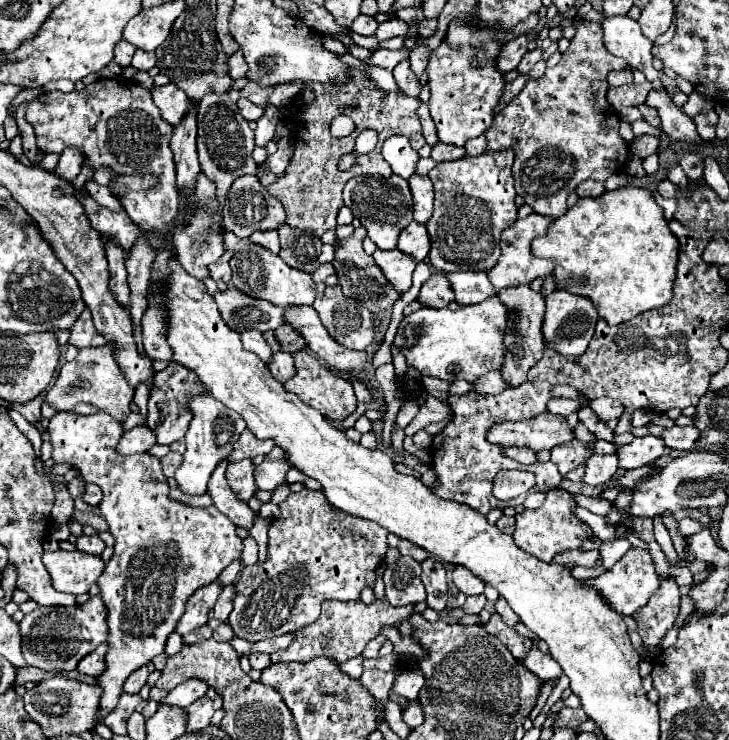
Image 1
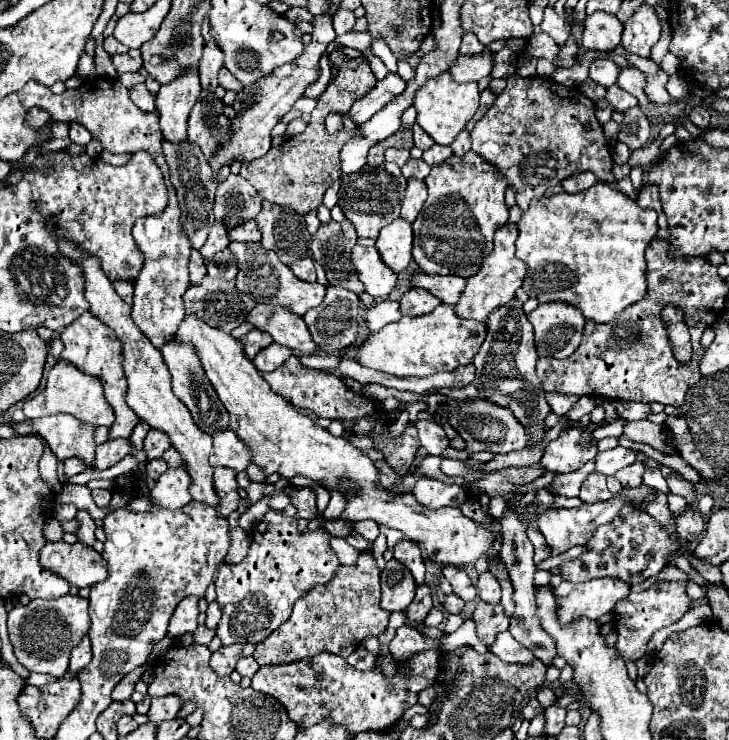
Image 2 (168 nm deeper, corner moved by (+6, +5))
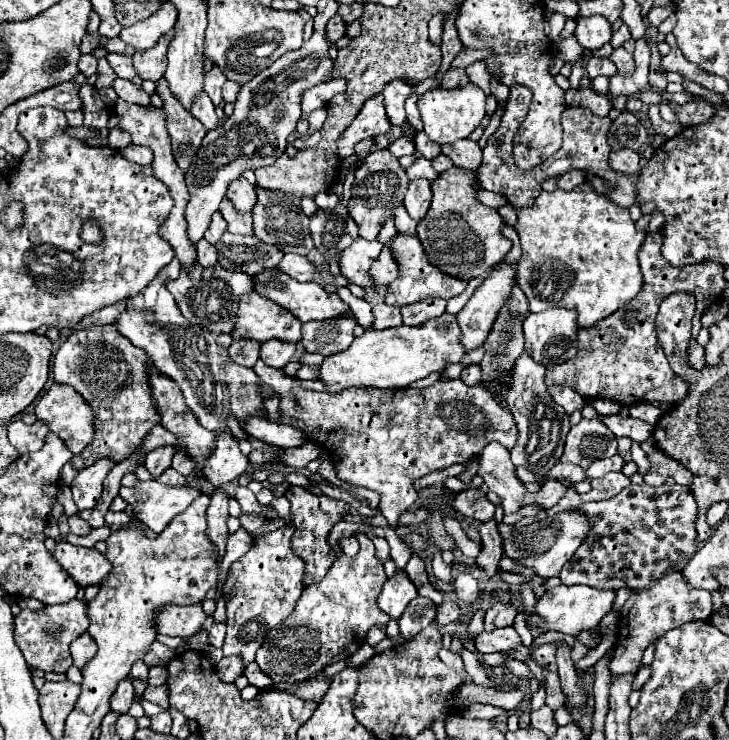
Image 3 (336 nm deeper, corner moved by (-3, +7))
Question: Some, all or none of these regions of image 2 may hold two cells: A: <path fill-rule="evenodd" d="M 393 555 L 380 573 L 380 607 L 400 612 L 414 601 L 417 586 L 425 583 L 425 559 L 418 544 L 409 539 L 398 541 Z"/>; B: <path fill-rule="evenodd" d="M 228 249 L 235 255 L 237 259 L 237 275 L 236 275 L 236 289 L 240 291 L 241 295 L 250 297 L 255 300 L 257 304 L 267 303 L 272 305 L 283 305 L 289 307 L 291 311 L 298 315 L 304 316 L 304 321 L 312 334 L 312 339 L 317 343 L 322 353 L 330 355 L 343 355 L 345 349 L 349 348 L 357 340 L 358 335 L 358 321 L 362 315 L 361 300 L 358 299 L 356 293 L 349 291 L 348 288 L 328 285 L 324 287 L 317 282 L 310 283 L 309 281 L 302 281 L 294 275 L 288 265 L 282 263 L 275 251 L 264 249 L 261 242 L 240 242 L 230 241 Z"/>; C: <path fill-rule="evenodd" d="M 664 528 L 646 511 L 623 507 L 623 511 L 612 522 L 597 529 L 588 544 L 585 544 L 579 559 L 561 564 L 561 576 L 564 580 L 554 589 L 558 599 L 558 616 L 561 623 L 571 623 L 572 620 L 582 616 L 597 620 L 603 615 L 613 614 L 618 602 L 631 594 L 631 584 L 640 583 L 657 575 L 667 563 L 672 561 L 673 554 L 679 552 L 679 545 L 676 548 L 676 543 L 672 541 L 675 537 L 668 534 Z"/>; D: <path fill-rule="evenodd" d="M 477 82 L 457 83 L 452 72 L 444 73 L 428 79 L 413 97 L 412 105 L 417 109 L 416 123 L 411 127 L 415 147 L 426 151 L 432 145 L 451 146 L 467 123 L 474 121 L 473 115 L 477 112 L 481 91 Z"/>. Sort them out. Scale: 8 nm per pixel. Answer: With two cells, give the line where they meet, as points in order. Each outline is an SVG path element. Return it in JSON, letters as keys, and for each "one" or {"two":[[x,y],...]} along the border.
{"A":{"two":[[394,558],[407,568],[417,585]]},"B":{"two":[[326,288],[323,299],[302,315]]},"C":{"two":[[564,580],[582,582],[599,576],[618,575],[630,584]]},"D":{"two":[[416,121],[425,132],[435,143]]}}

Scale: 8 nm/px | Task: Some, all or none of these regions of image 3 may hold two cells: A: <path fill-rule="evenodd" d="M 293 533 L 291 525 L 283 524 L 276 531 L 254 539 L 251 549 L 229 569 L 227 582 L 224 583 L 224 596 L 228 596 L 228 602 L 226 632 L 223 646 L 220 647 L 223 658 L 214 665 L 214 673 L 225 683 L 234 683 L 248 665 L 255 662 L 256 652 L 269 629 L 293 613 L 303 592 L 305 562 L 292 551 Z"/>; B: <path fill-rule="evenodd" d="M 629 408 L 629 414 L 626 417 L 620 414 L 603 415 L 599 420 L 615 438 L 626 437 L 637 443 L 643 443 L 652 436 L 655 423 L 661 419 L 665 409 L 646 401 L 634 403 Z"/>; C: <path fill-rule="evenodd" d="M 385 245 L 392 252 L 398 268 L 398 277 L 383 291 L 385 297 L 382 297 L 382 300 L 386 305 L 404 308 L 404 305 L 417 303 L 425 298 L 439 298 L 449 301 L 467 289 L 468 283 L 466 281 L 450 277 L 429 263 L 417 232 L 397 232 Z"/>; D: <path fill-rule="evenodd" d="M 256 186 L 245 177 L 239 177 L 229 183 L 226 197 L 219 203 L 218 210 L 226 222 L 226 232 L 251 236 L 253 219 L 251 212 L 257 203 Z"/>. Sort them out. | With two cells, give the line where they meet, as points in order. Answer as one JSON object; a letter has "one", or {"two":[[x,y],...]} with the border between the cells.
{"A":{"two":[[223,656],[235,655],[240,660],[243,670]]},"B":{"two":[[628,416],[640,418],[654,425]]},"C":"one","D":{"two":[[226,195],[240,213],[250,212]]}}

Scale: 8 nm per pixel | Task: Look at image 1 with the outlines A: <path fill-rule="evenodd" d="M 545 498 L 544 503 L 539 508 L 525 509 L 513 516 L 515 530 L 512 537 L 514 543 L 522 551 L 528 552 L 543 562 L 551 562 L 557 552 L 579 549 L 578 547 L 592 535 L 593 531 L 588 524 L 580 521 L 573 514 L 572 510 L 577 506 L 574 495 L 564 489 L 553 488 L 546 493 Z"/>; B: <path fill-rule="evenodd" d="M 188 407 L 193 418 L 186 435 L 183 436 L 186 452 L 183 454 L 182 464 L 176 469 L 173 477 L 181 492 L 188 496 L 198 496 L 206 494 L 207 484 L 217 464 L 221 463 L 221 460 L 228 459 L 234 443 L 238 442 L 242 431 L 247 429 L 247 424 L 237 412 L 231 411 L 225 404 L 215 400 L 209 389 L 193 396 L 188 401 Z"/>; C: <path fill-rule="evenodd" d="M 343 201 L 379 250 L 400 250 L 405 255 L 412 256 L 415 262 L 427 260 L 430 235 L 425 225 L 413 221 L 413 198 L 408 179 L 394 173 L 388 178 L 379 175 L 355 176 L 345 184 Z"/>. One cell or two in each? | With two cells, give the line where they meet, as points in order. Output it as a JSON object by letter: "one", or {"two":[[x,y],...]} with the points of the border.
{"A":"one","B":"one","C":{"two":[[412,220],[397,237],[395,249]]}}

